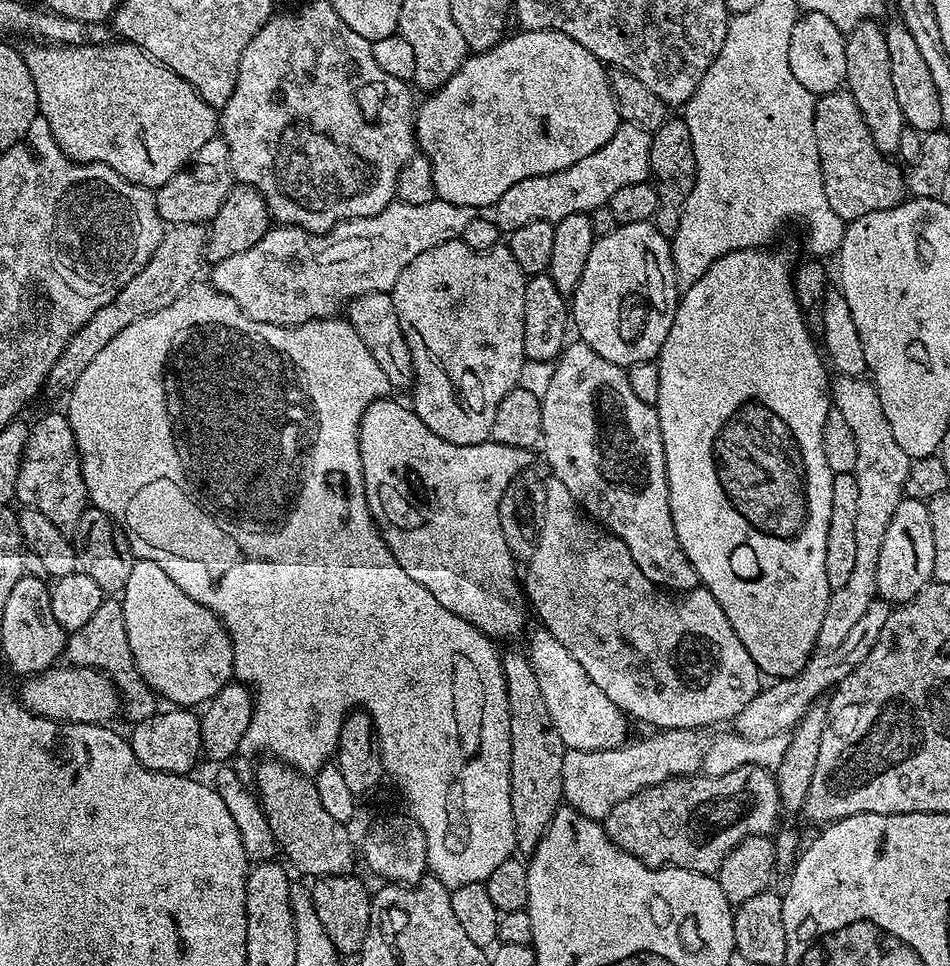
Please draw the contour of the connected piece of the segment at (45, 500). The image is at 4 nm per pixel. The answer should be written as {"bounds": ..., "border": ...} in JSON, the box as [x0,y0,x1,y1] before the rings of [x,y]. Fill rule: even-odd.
{"bounds":[16,411,90,534],"border":[[[63,411],[48,412],[35,425],[31,425],[24,457],[18,470],[16,500],[25,508],[46,514],[58,530],[69,534],[78,526],[78,518],[89,508],[90,501],[83,468],[80,465],[80,451],[74,438],[67,415]]]}

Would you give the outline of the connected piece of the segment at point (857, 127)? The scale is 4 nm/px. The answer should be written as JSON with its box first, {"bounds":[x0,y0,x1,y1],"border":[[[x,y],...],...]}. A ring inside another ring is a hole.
{"bounds":[814,90,906,221],"border":[[[847,90],[831,92],[819,97],[814,110],[814,142],[818,142],[818,162],[822,170],[822,186],[826,194],[826,202],[830,202],[830,210],[838,214],[844,221],[857,220],[862,214],[870,214],[874,210],[886,210],[906,199],[906,176],[899,163],[891,164],[891,159],[874,146],[874,138],[862,118],[862,110],[858,110],[858,102]]]}

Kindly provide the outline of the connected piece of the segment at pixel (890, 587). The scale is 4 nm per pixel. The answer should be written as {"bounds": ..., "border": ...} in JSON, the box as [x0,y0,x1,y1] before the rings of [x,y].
{"bounds":[876,498,934,606],"border":[[[905,498],[900,501],[898,510],[894,510],[894,518],[890,518],[890,526],[886,526],[886,538],[882,538],[876,575],[877,597],[887,600],[892,606],[905,604],[933,583],[933,570],[934,530],[930,530],[927,503]]]}

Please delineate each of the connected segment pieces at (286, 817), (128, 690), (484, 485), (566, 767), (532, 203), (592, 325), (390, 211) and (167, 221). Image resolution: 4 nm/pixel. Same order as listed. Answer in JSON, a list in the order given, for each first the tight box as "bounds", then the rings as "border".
[{"bounds":[256,758,358,878],"border":[[[271,758],[256,772],[256,788],[260,807],[268,819],[268,830],[273,841],[284,851],[283,859],[293,864],[304,878],[322,876],[347,876],[358,864],[358,848],[352,845],[349,829],[334,822],[326,810],[322,810],[322,801],[318,798],[315,783],[305,773],[291,768],[281,760]]]},{"bounds":[66,598,158,725],"border":[[[105,598],[102,606],[98,606],[98,611],[92,615],[90,622],[82,626],[82,630],[71,633],[66,640],[66,660],[67,663],[77,664],[83,668],[93,668],[102,674],[106,674],[114,682],[114,686],[120,692],[120,703],[122,705],[123,719],[128,719],[129,725],[142,722],[150,718],[158,711],[158,697],[152,691],[152,687],[138,674],[138,666],[134,662],[134,654],[130,654],[130,642],[126,638],[126,622],[124,621],[124,606],[119,599]]]},{"bounds":[360,398,533,642],"border":[[[385,398],[374,401],[366,410],[360,423],[360,457],[362,458],[362,478],[366,486],[366,502],[370,506],[372,519],[375,520],[376,527],[379,528],[380,536],[386,542],[389,553],[396,559],[398,566],[402,566],[402,570],[406,570],[406,574],[410,578],[414,578],[414,582],[418,582],[422,588],[428,591],[429,596],[433,596],[437,604],[450,610],[450,614],[462,618],[493,641],[501,642],[500,640],[506,639],[507,636],[518,635],[520,631],[521,635],[526,628],[526,623],[524,624],[526,597],[522,591],[522,580],[518,572],[516,576],[518,561],[513,556],[510,546],[506,546],[506,538],[502,534],[500,503],[509,479],[517,475],[520,469],[531,469],[528,467],[532,464],[533,453],[528,450],[517,450],[514,446],[496,444],[491,438],[482,444],[471,444],[470,446],[458,446],[454,442],[446,442],[442,438],[438,438],[438,434],[434,434],[434,430],[430,430],[426,426],[426,422],[422,422],[422,418],[418,418],[418,414],[413,412],[407,403],[399,404],[398,401],[392,399]]]},{"bounds":[562,728,706,822],"border":[[[669,728],[652,735],[656,736],[633,739],[614,750],[567,749],[562,762],[563,803],[586,818],[602,822],[618,802],[626,802],[626,798],[667,780],[687,778],[701,771],[706,740],[697,729]]]},{"bounds":[494,123,651,234],"border":[[[621,123],[614,138],[610,138],[606,146],[594,150],[594,154],[586,154],[582,162],[574,162],[574,166],[566,166],[566,170],[558,170],[554,174],[514,182],[514,186],[510,186],[494,206],[496,225],[501,233],[507,234],[518,230],[518,226],[526,226],[526,222],[541,220],[555,225],[569,214],[591,214],[595,208],[608,206],[622,186],[634,186],[634,182],[649,179],[651,145],[651,132]]]},{"bounds":[570,222,681,366],"border":[[[652,222],[622,224],[610,234],[597,236],[596,241],[593,242],[590,258],[586,258],[586,270],[582,270],[582,282],[578,282],[575,292],[571,293],[570,296],[570,324],[574,329],[575,335],[576,332],[580,335],[577,337],[579,337],[582,343],[590,346],[590,350],[594,350],[594,354],[602,354],[602,358],[606,358],[606,362],[627,366],[629,364],[637,364],[638,362],[646,362],[647,360],[656,360],[662,350],[662,342],[666,342],[666,334],[670,334],[670,326],[674,322],[676,305],[681,295],[681,289],[676,282],[676,271],[672,261],[672,246],[669,237],[662,235],[656,229],[655,223]]]},{"bounds":[210,198,473,328],"border":[[[439,198],[430,202],[422,202],[422,206],[410,206],[393,202],[373,216],[341,220],[329,232],[313,234],[305,228],[289,228],[272,226],[268,232],[250,250],[242,250],[242,254],[234,254],[234,258],[226,258],[211,269],[210,283],[222,294],[234,300],[254,322],[266,322],[283,328],[294,328],[298,324],[324,322],[342,305],[362,294],[371,292],[391,293],[398,282],[398,274],[418,258],[426,250],[438,246],[442,242],[459,240],[463,237],[466,226],[472,221],[473,209],[466,206],[454,206]]]},{"bounds":[155,138,234,225],"border":[[[222,138],[206,142],[202,150],[198,150],[195,160],[187,168],[182,169],[170,182],[155,189],[156,212],[165,225],[203,224],[207,225],[222,210],[222,202],[226,202],[228,191],[234,183],[232,168],[228,165],[228,147]]]}]

